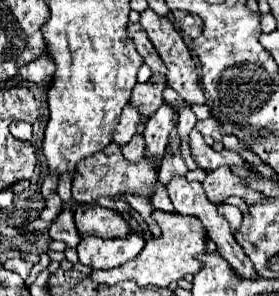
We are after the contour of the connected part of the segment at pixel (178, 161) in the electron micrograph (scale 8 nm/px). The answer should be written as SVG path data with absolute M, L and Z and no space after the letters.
M174 128L170 132L170 142L165 150L158 179L167 187L172 178L186 176L186 174L188 174L188 168L186 168L184 158L180 156L180 138L178 138L178 132Z

